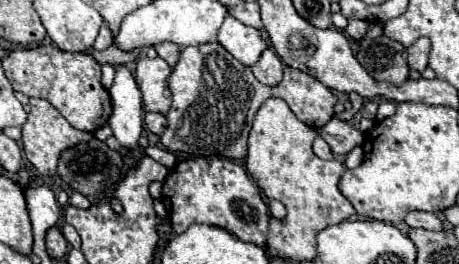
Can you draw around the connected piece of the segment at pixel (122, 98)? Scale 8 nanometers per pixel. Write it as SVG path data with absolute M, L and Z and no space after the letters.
M116 65L116 79L108 93L112 99L112 113L108 125L124 149L136 151L144 115L142 93L126 65Z

